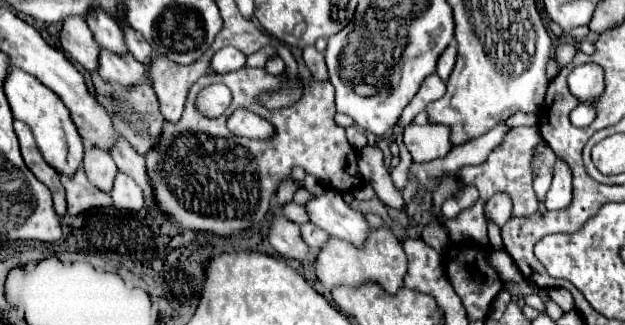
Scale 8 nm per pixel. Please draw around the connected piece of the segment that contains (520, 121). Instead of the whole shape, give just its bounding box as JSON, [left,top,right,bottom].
[506,112,538,126]

